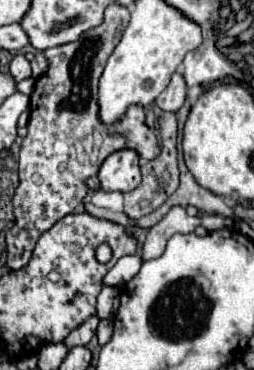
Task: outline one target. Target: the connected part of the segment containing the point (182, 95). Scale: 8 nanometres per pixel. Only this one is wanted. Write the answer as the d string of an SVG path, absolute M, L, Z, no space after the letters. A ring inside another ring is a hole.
M174 73L170 85L158 95L156 105L160 109L164 109L164 111L178 111L182 107L184 99L186 99L186 83L184 83L184 77L180 73Z

